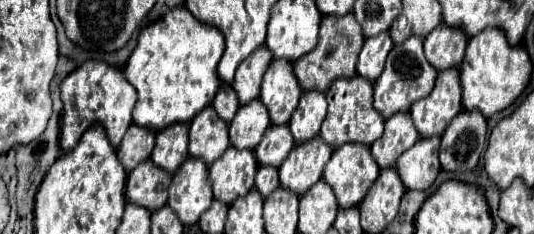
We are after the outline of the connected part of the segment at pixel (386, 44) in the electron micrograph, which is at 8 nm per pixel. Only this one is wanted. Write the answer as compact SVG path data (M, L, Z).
M388 32L366 38L364 46L360 50L360 56L358 56L356 72L374 82L382 74L384 62L386 62L386 56L390 50L392 50L392 38Z

